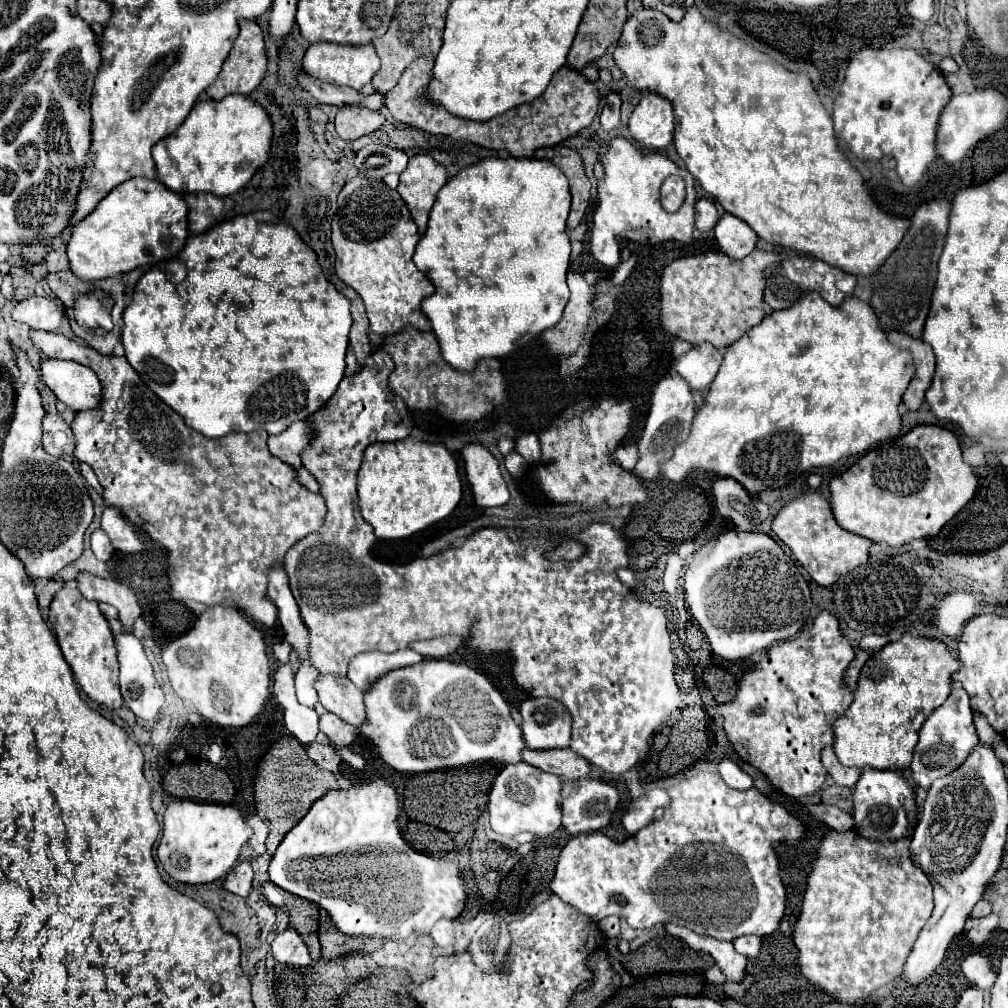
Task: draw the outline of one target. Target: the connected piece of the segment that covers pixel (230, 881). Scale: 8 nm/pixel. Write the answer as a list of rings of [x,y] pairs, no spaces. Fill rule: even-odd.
[[[240,861],[226,877],[224,877],[224,889],[230,893],[236,893],[240,897],[248,897],[252,887],[252,867],[248,861]]]

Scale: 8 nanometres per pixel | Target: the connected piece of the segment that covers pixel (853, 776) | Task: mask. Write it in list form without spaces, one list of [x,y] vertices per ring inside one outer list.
[[[826,747],[822,751],[822,765],[828,771],[828,775],[834,779],[834,783],[838,783],[842,787],[854,787],[856,781],[860,779],[860,773],[862,773],[856,767],[844,767],[838,761],[838,757],[836,757],[836,753],[834,753],[832,747]]]

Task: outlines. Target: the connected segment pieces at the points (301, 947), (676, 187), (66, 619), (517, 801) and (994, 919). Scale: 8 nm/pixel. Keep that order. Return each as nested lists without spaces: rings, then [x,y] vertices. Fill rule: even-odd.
[[[286,929],[274,937],[272,955],[276,961],[294,967],[306,967],[312,961],[308,955],[308,947],[304,945],[296,929]]]
[[[670,176],[665,179],[660,188],[660,202],[666,211],[677,211],[683,204],[685,196],[685,182],[682,178]]]
[[[64,587],[54,595],[48,619],[56,633],[60,651],[66,663],[70,665],[74,679],[80,683],[82,691],[92,701],[118,709],[122,705],[122,695],[118,685],[116,645],[114,645],[114,635],[110,631],[110,625],[102,615],[98,603],[84,599],[82,593],[78,593],[78,589]]]
[[[514,763],[506,765],[490,791],[487,804],[487,813],[489,815],[490,829],[497,837],[506,837],[514,839],[514,843],[506,843],[506,848],[516,850],[521,844],[531,841],[532,838],[544,838],[552,835],[556,829],[560,829],[560,777],[550,775],[546,771],[540,771],[528,763]]]
[[[988,915],[988,917],[984,917],[984,919],[968,919],[966,921],[966,927],[964,927],[964,931],[966,931],[966,935],[970,937],[970,941],[974,941],[974,943],[984,943],[984,941],[988,941],[988,937],[990,937],[990,933],[992,933],[992,929],[996,929],[996,925],[998,925],[998,915]]]

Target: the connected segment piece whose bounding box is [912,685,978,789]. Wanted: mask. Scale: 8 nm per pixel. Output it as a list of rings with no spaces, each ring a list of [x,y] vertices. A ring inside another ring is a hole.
[[[954,687],[950,697],[942,707],[938,707],[922,725],[920,729],[920,741],[914,749],[914,759],[912,759],[912,775],[914,781],[920,787],[930,787],[934,779],[952,773],[958,769],[958,765],[968,757],[970,749],[978,745],[978,735],[972,723],[972,709],[970,709],[970,697],[962,687]]]

